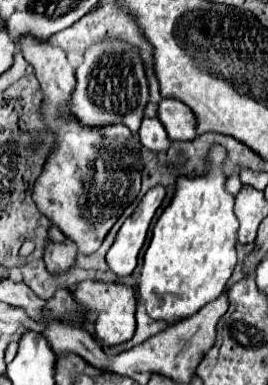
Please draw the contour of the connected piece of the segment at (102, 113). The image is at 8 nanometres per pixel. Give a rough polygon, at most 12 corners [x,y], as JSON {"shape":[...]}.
{"shape":[[87,49],[71,111],[83,125],[139,131],[149,101],[139,53]]}

